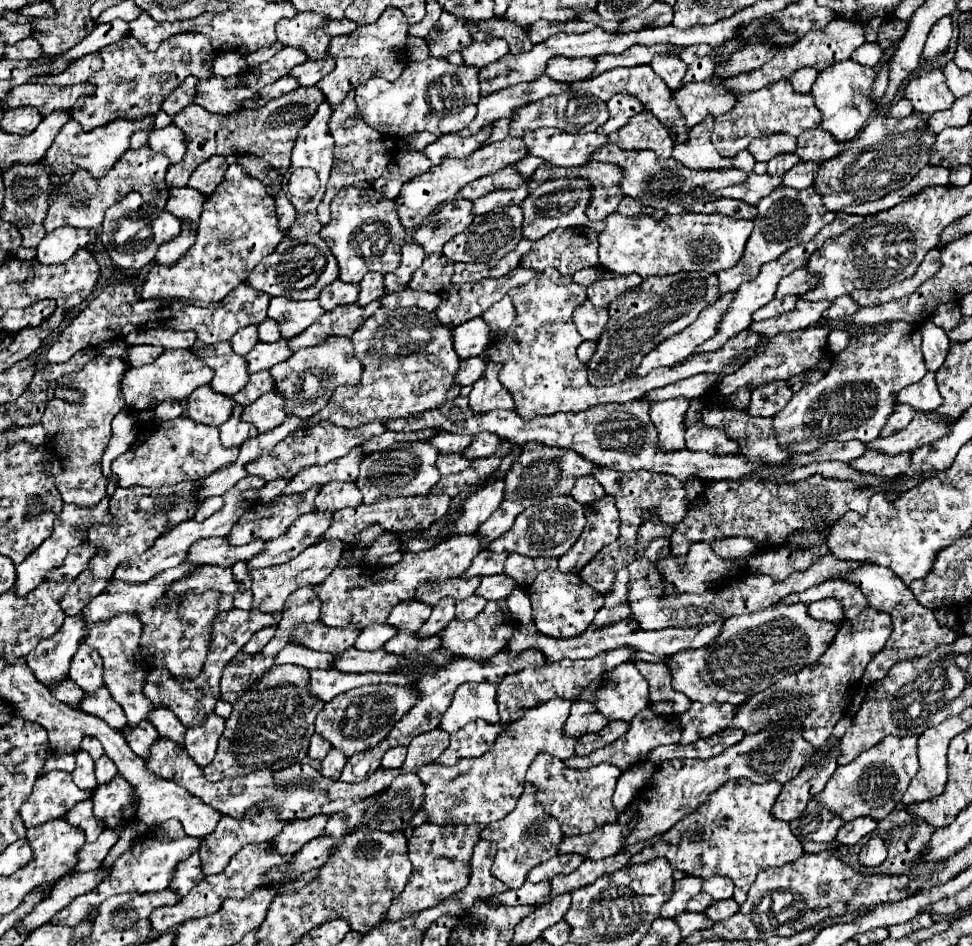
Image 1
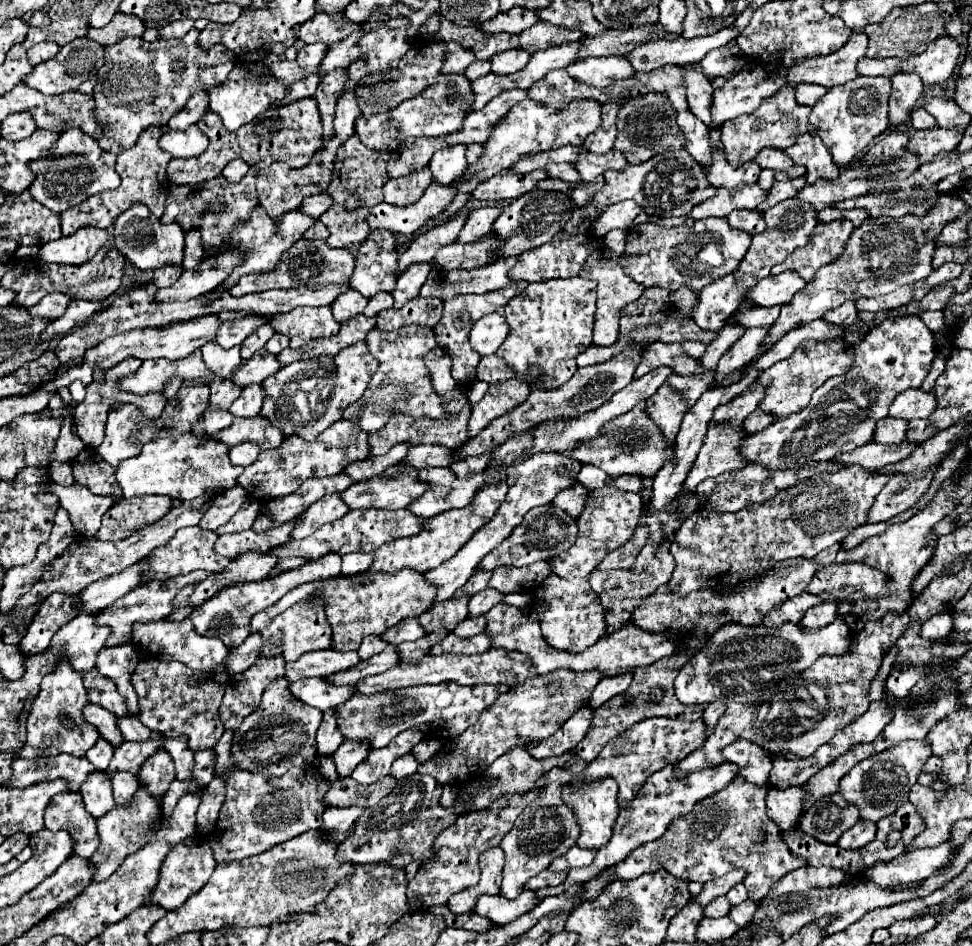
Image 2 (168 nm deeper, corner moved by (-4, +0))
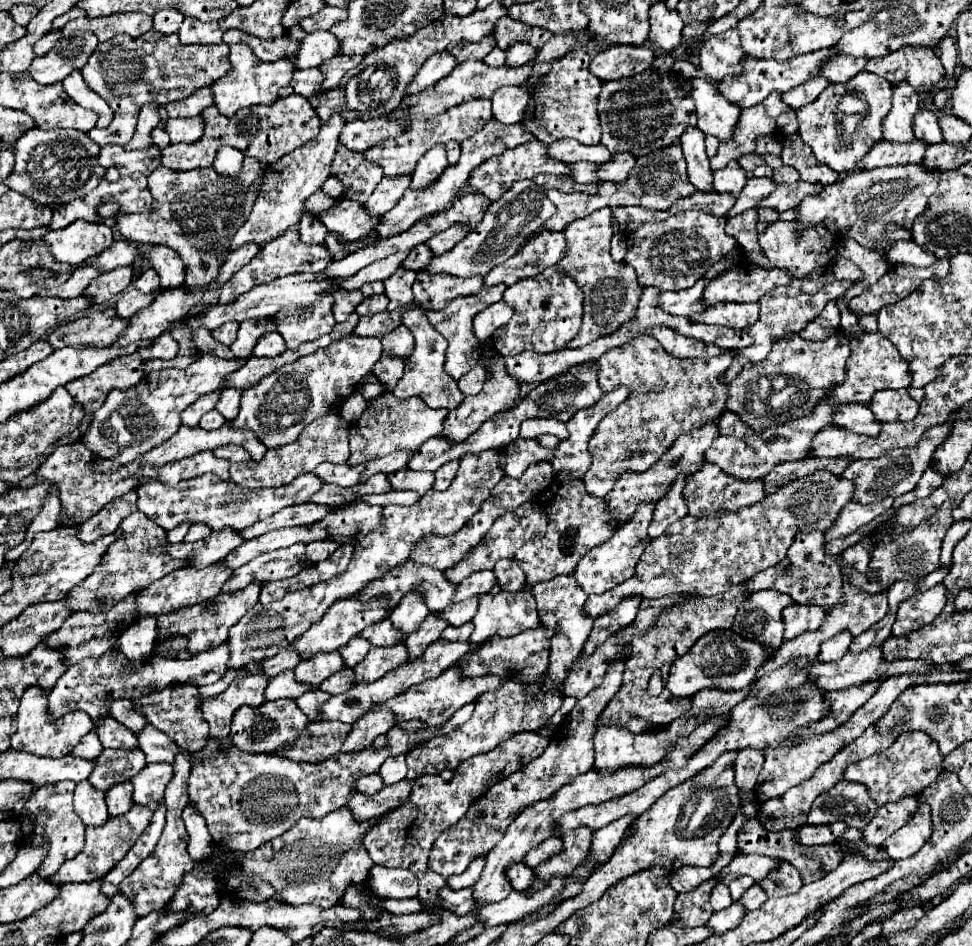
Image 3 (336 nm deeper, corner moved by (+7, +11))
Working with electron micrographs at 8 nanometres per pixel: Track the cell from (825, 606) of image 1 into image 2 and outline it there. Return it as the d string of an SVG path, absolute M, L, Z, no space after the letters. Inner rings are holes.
M821 602L809 608L799 624L805 630L817 630L823 628L825 624L831 624L835 618L837 618L837 602Z

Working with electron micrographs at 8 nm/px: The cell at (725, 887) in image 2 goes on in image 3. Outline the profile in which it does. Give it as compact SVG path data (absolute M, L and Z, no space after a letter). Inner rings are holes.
M744 855L744 857L734 857L730 865L726 865L716 879L716 885L730 885L730 881L750 875L754 881L760 881L766 877L766 873L774 869L774 859L772 857L762 857L762 855Z

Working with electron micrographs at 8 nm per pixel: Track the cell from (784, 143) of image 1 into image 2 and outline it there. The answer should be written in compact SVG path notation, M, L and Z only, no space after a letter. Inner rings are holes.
M765 148L761 154L757 154L755 160L761 168L769 168L769 170L789 170L793 166L793 162L789 160L789 156L783 150L775 150L775 148Z

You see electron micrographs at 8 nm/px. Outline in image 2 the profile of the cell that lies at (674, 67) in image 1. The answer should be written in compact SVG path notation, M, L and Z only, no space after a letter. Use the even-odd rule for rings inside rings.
M687 66L683 68L683 76L685 76L685 88L687 88L687 102L689 102L689 110L707 124L707 128L717 128L721 130L719 124L713 124L711 120L711 112L709 106L713 104L713 86L709 82L709 78L705 78L701 72L697 72L695 68Z

